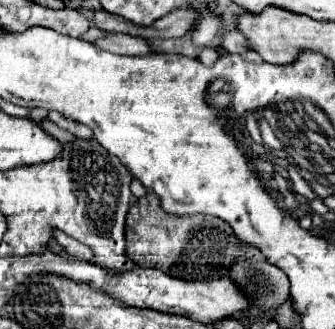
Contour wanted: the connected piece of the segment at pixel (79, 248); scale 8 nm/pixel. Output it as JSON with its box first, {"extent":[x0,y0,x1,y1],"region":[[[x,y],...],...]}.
{"extent":[54,230,92,260],"region":[[[56,230],[54,232],[54,238],[58,240],[58,244],[70,254],[70,256],[74,256],[76,260],[78,258],[86,258],[86,260],[90,260],[90,256],[92,256],[92,250],[88,248],[88,246],[84,246],[82,242],[78,242],[78,240],[74,240],[74,238],[70,238],[68,234],[62,234],[60,230]]]}

